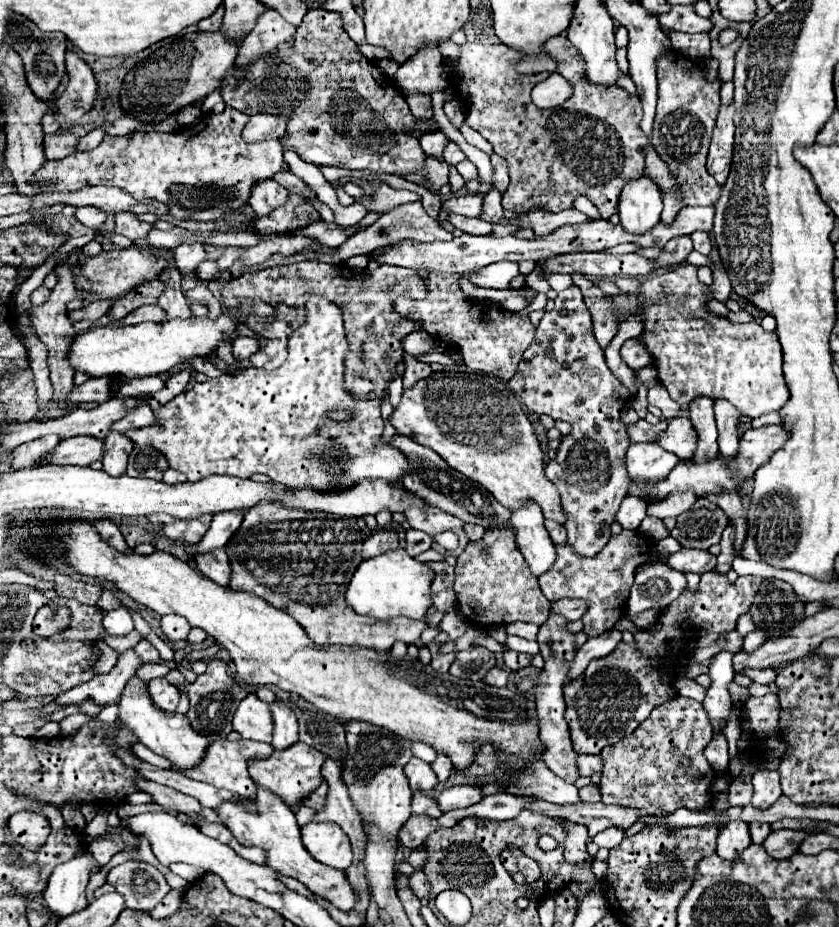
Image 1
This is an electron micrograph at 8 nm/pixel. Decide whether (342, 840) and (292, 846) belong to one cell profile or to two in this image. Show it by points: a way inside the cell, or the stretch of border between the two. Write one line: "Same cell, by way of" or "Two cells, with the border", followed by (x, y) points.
Two cells, with the border (301, 827), (302, 844), (310, 853), (310, 856), (315, 857), (318, 862), (326, 866), (346, 871)

